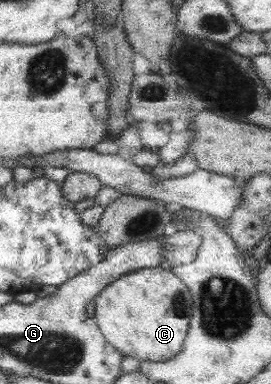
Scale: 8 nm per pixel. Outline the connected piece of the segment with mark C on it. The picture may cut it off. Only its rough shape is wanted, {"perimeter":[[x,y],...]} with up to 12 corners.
{"perimeter":[[167,266],[124,275],[95,303],[124,356],[182,353],[190,287]]}

